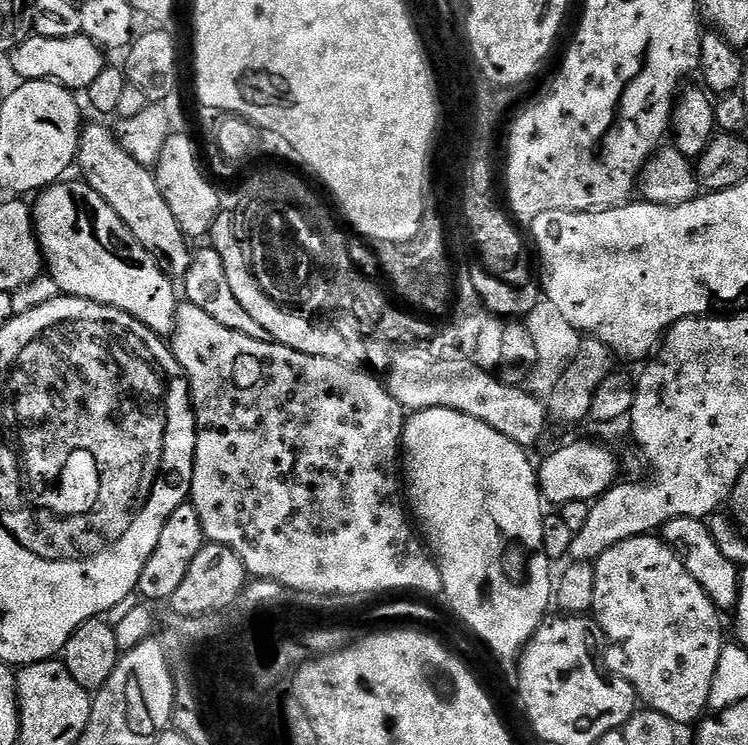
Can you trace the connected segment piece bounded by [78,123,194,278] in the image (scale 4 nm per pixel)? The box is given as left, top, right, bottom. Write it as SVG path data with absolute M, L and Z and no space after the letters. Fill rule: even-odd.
M88 123L83 125L80 134L79 168L83 183L89 184L94 191L102 194L102 198L106 198L106 202L116 211L118 218L126 222L130 234L134 234L134 238L138 238L138 242L142 242L144 249L156 259L160 269L169 278L184 277L190 270L194 252L193 249L188 249L189 237L184 235L182 226L178 226L178 218L174 218L170 206L166 206L166 198L162 198L162 190L158 186L153 169L134 162L134 158L130 158L130 154L121 146L117 133L113 129L111 132L104 124Z

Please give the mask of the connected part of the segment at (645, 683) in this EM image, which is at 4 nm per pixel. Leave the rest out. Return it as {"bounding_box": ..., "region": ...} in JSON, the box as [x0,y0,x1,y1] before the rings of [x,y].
{"bounding_box":[592,534,726,726],"region":[[[656,534],[635,536],[629,540],[618,542],[614,546],[610,546],[610,550],[606,550],[606,554],[602,554],[596,559],[594,567],[596,573],[594,574],[594,602],[592,603],[592,612],[594,613],[594,620],[598,625],[599,631],[601,628],[604,631],[605,638],[608,639],[608,660],[606,659],[606,667],[609,673],[614,676],[621,676],[623,680],[630,682],[630,686],[636,691],[641,705],[647,706],[651,711],[666,714],[666,718],[670,718],[673,724],[677,726],[692,723],[692,725],[695,725],[701,719],[705,709],[708,708],[710,686],[714,682],[714,670],[718,670],[718,658],[726,647],[724,628],[720,625],[721,609],[717,608],[716,604],[709,598],[706,590],[702,590],[702,586],[698,586],[698,582],[694,582],[694,578],[690,578],[686,566],[682,566],[682,562],[673,554],[672,549]]]}

